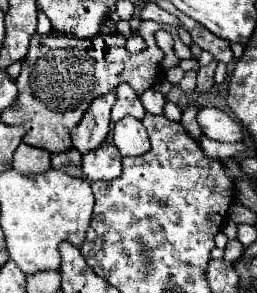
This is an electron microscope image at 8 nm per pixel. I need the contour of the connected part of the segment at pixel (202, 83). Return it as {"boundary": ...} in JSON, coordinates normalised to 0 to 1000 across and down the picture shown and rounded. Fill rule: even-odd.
{"boundary":[[[813,212],[805,225],[782,225],[774,246],[767,246],[767,300],[790,307],[790,314],[813,314],[837,280],[829,280],[829,253],[837,253],[837,232],[844,232],[844,212]]]}

